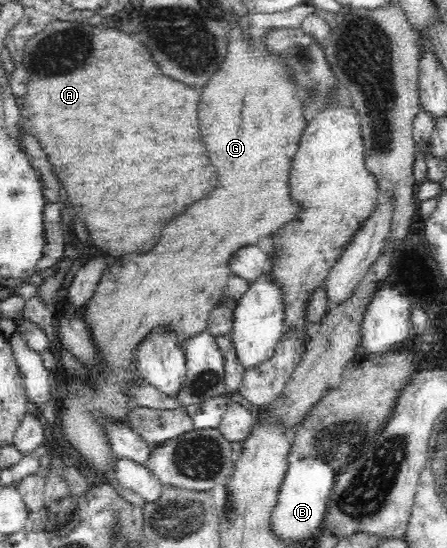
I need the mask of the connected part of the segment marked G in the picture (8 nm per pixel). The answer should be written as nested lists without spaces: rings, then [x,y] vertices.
[[[231,19],[233,27],[229,34],[229,51],[225,63],[221,63],[221,71],[213,75],[209,81],[209,87],[203,89],[201,95],[201,137],[205,139],[207,151],[211,153],[209,159],[217,167],[217,177],[221,177],[217,189],[213,189],[205,199],[199,203],[193,203],[185,213],[177,215],[173,221],[169,221],[163,227],[161,239],[157,247],[153,247],[149,253],[143,255],[123,255],[105,269],[101,281],[97,283],[97,290],[89,302],[85,305],[85,313],[81,323],[87,321],[91,327],[93,339],[107,363],[107,373],[103,377],[93,375],[93,383],[77,381],[77,391],[69,393],[63,405],[61,425],[63,433],[71,441],[71,445],[83,455],[83,459],[89,463],[89,469],[95,475],[103,475],[113,463],[117,463],[119,455],[112,450],[112,441],[108,435],[108,429],[104,423],[119,423],[119,426],[129,426],[129,407],[133,405],[123,391],[127,389],[125,383],[129,379],[137,379],[142,375],[138,354],[140,353],[139,341],[143,341],[155,327],[167,325],[169,331],[179,346],[187,340],[207,330],[206,324],[210,312],[220,306],[224,287],[231,276],[227,265],[233,257],[233,251],[245,247],[245,243],[257,243],[261,237],[273,235],[281,223],[289,223],[293,215],[297,215],[297,207],[289,203],[289,167],[293,161],[293,155],[297,151],[297,143],[301,139],[301,133],[307,127],[308,121],[303,116],[303,105],[297,90],[290,81],[285,83],[285,75],[281,75],[282,59],[269,59],[261,61],[259,57],[267,57],[265,47],[261,47],[261,41],[249,41],[251,37],[246,32],[247,27],[240,24],[237,19]]]

